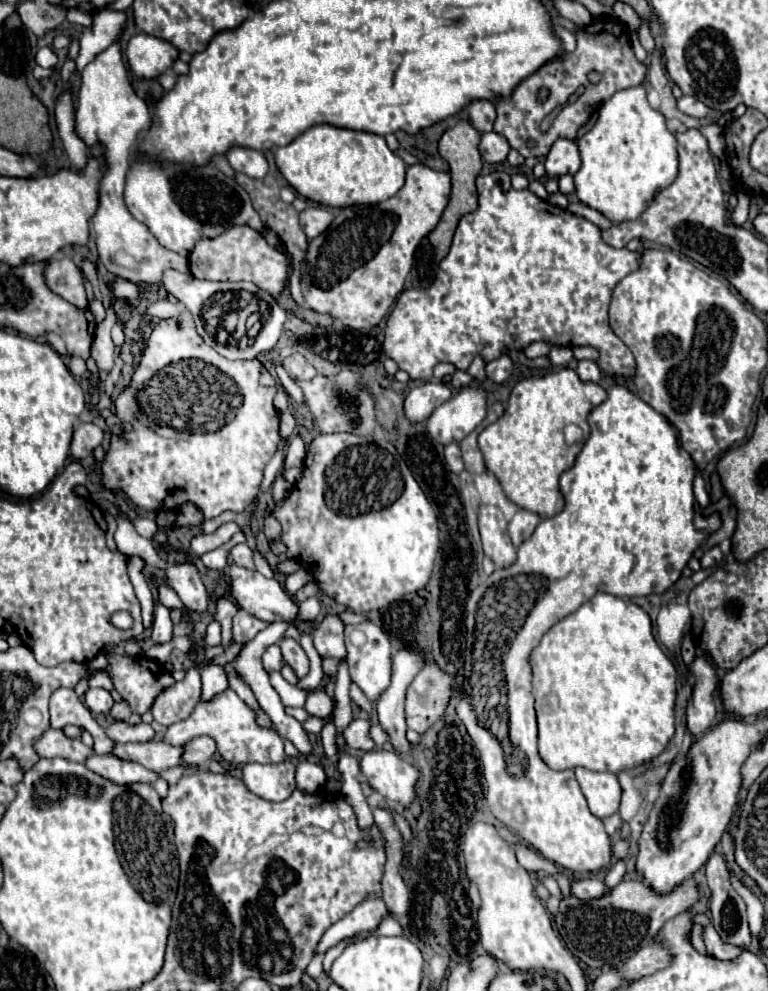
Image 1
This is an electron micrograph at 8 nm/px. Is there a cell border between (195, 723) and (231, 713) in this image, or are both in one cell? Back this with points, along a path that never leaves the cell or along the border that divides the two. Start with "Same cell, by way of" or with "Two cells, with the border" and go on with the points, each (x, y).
Same cell, by way of (214, 721)

